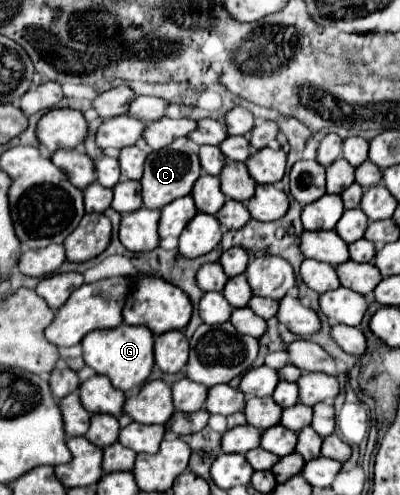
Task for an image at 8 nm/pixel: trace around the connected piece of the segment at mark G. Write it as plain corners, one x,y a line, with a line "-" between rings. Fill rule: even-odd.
121,323
113,329
97,329
83,337
83,359
85,363
95,369
99,375
107,375
113,387
121,391
129,391
137,385
143,385
153,367
153,333
147,327
133,327

